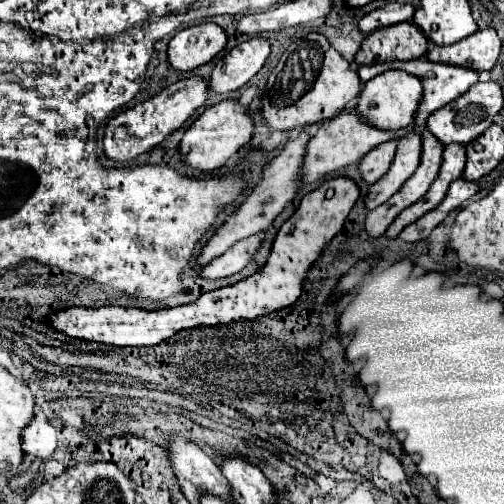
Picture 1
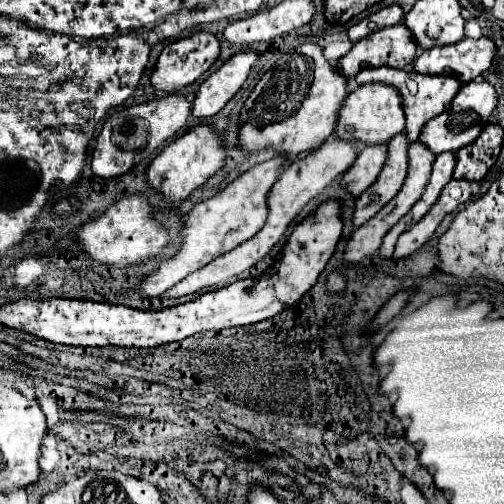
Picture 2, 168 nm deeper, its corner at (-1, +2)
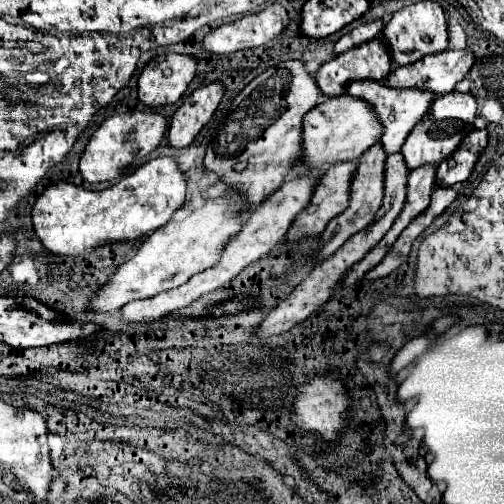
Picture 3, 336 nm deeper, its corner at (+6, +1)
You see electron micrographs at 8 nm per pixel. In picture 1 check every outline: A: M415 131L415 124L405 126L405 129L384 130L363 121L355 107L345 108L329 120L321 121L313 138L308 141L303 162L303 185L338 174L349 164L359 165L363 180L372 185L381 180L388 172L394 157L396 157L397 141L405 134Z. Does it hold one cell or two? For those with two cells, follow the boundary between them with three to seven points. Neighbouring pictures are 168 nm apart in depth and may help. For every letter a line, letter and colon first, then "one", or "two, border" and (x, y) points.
A: two, border (397, 140), (388, 139), (376, 145), (359, 164)

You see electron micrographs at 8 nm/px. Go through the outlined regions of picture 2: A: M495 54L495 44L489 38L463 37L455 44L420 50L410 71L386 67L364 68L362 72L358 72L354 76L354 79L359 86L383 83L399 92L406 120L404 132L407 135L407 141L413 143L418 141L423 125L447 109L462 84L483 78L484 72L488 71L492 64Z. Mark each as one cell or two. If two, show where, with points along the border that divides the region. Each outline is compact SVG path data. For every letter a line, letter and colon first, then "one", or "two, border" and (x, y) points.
A: two, border (411, 70), (424, 74), (444, 73), (453, 75), (462, 83)

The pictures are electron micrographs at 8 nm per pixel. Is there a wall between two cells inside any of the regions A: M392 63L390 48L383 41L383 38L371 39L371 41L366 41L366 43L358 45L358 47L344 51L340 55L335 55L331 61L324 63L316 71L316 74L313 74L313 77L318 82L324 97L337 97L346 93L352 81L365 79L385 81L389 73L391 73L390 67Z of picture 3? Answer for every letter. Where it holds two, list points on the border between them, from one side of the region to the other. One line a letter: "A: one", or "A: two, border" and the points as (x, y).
A: one

